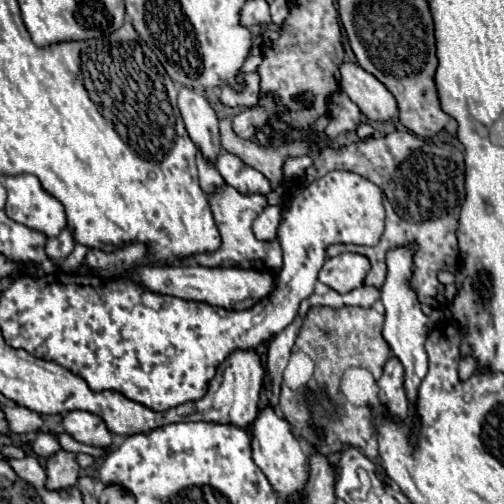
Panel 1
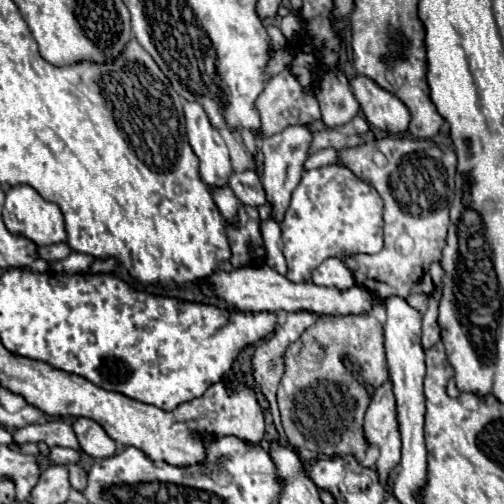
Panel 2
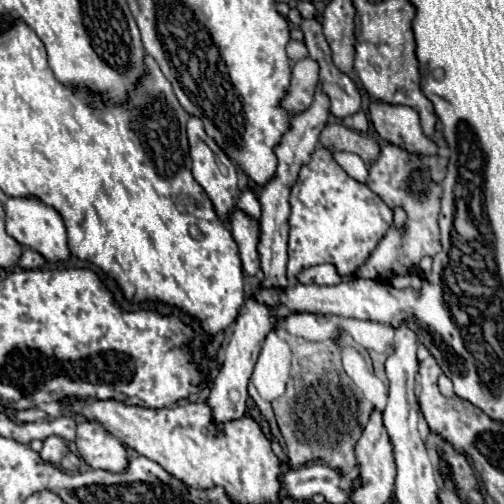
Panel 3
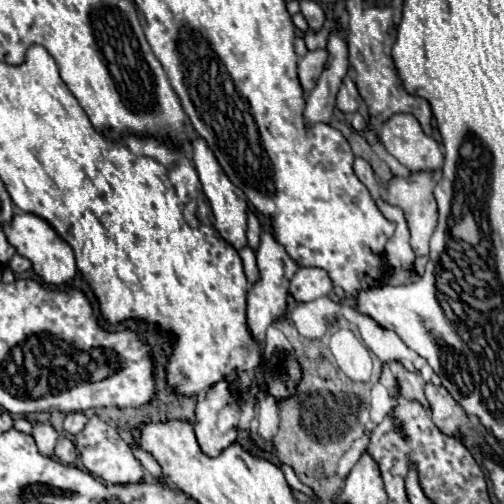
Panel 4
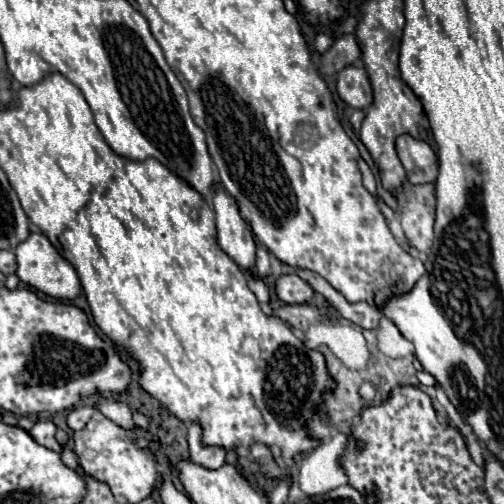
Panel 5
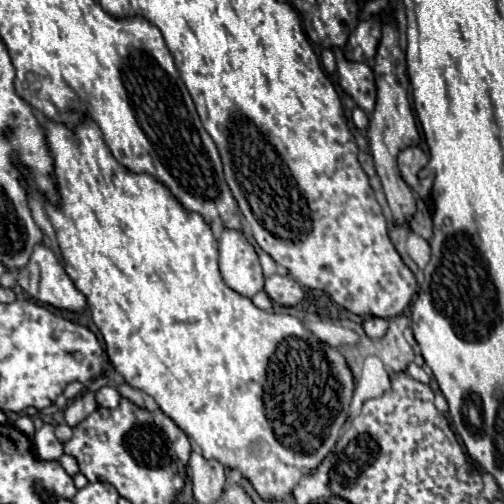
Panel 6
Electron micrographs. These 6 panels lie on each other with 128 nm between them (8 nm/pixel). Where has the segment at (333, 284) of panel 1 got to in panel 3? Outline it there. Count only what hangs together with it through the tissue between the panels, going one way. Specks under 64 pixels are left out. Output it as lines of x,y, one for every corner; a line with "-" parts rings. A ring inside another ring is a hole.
318,264
318,266
306,268
298,276
298,282
302,282
302,284
328,284
328,286
332,286
332,284
340,284
342,276
338,274
334,264

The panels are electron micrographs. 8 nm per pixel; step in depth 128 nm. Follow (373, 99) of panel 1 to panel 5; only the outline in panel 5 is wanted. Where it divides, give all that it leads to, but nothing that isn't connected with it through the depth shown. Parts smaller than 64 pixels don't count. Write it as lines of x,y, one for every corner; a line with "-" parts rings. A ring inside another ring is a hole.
400,134
396,138
396,152
410,184
424,184
434,180
438,172
438,156
428,142
416,140
410,134

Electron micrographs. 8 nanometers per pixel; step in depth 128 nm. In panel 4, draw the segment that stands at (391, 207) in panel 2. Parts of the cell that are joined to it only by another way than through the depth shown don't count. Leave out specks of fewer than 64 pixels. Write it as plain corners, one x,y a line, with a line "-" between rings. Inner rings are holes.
422,170
422,172
410,174
408,178
394,176
392,180
388,180
388,184
384,186
384,192
382,192
382,198
388,204
400,206
406,212
406,220
410,224
410,234
412,234
412,248
414,248
416,256
428,254
428,242
430,242
430,236
432,236
432,232
436,228
436,220
438,220
438,208
436,208
436,200
434,200
432,190
440,178
442,178
440,170
436,170
436,172

